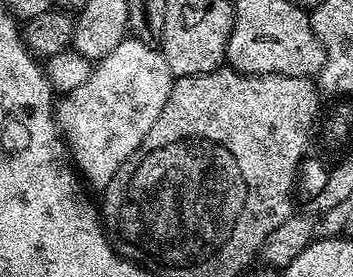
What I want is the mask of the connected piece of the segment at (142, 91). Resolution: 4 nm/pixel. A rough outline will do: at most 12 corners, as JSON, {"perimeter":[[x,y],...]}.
{"perimeter":[[125,37],[54,114],[89,188],[150,133],[174,76]]}

